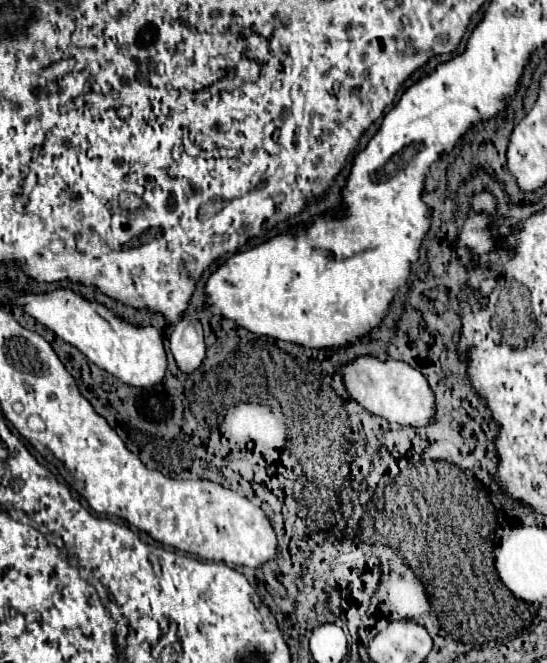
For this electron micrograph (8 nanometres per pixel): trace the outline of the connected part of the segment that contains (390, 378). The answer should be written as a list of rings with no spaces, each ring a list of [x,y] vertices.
[[[366,356],[366,358],[358,358],[356,362],[350,362],[344,366],[344,382],[348,386],[350,396],[360,402],[368,412],[382,416],[384,420],[392,422],[392,424],[400,424],[400,426],[410,426],[410,428],[422,428],[422,426],[430,426],[436,422],[436,396],[426,380],[426,376],[422,372],[418,372],[416,368],[398,362],[398,360],[384,360],[380,362],[378,358]]]

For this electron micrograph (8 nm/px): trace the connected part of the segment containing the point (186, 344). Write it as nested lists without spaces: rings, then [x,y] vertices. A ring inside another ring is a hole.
[[[182,320],[174,326],[174,332],[170,334],[170,352],[182,374],[192,374],[200,368],[206,346],[198,320]]]

